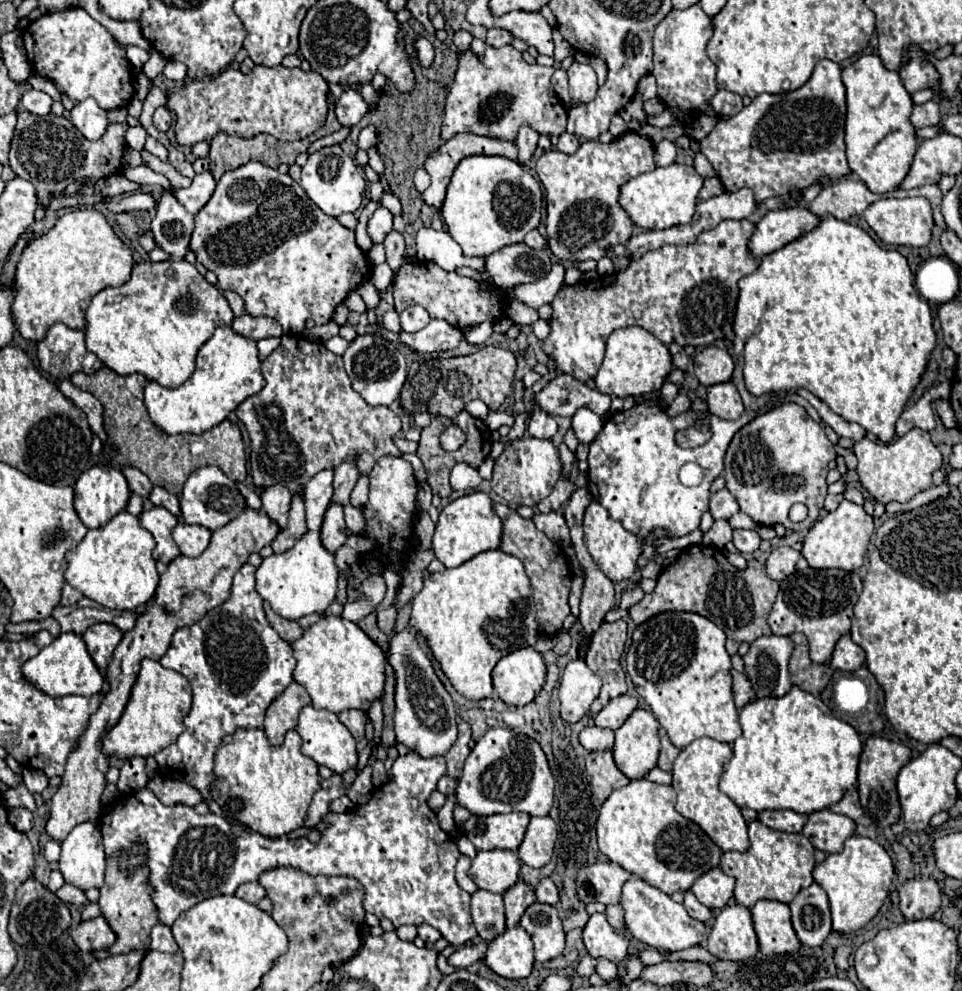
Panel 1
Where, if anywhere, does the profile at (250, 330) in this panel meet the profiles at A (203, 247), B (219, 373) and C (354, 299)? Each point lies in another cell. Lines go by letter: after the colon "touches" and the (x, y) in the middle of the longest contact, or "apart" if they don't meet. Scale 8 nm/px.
A: touches (268, 317)
B: touches (242, 335)
C: apart

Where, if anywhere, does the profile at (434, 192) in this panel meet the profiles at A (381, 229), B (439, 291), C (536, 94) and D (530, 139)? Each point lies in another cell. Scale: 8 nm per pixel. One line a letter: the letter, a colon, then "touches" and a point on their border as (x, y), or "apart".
A: apart
B: apart
C: touches (480, 135)
D: touches (517, 149)

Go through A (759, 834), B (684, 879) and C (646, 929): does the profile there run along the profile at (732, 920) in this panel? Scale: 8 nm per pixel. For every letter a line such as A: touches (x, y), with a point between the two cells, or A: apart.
A: touches (742, 904)
B: apart
C: touches (706, 935)

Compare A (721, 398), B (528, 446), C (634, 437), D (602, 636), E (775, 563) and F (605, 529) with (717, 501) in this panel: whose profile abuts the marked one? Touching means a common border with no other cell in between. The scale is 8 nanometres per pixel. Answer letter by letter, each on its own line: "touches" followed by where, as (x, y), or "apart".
A: apart
B: apart
C: touches (709, 501)
D: apart
E: apart
F: apart

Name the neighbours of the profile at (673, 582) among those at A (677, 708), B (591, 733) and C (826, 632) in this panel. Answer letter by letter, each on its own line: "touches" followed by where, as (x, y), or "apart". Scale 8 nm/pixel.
A: touches (688, 611)
B: apart
C: touches (771, 609)

